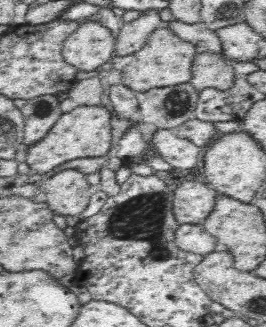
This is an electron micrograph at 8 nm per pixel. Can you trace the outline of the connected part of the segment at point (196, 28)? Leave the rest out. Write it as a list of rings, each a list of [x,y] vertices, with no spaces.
[[[173,21],[167,23],[167,28],[179,39],[191,42],[196,47],[196,53],[209,51],[213,53],[221,53],[222,43],[213,30],[208,29],[202,22],[197,24],[185,24],[181,21]]]

